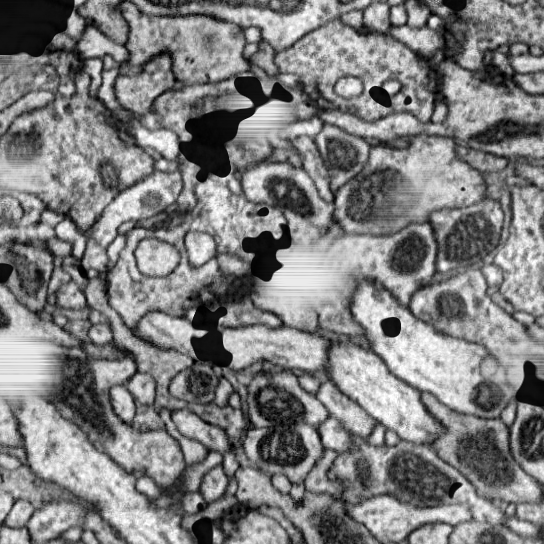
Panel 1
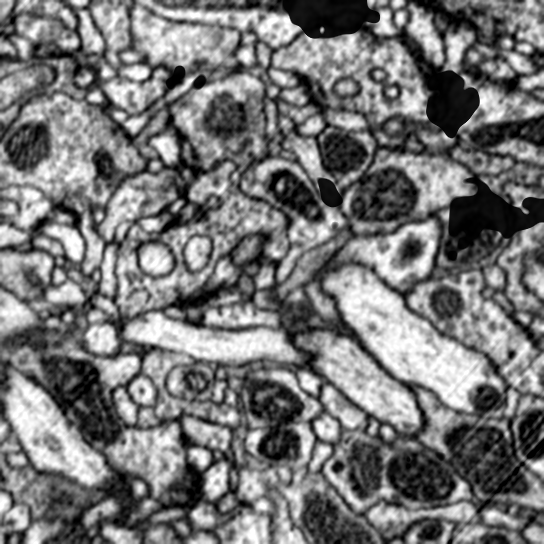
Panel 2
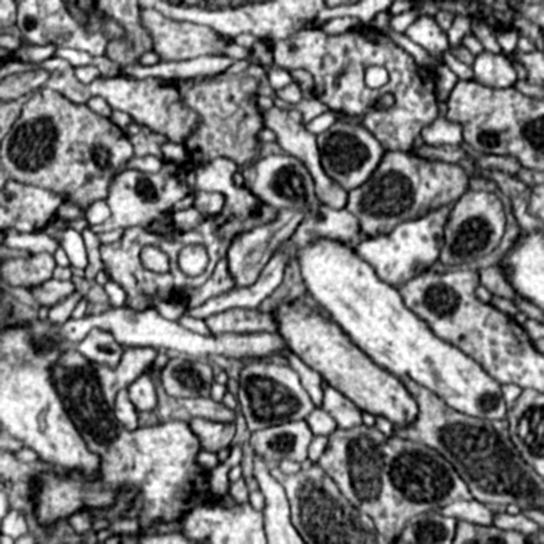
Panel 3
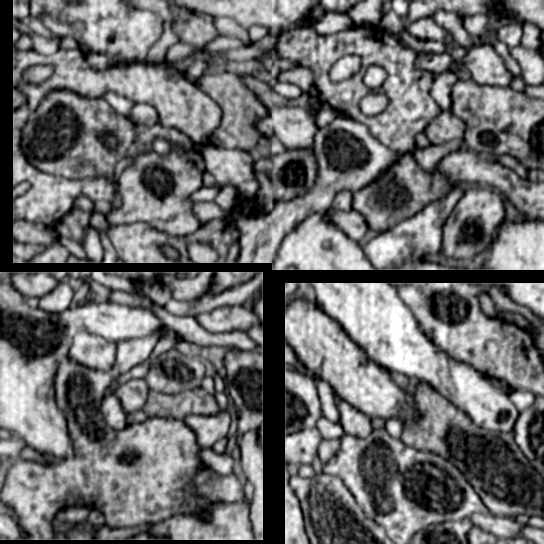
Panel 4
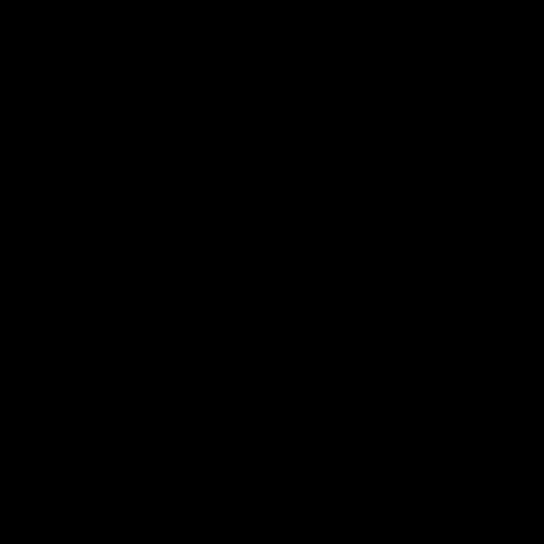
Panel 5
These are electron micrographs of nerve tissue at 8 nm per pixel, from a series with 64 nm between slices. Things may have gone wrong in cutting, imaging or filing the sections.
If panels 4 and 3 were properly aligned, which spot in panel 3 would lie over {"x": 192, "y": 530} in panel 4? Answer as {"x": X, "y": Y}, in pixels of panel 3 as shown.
{"x": 201, "y": 534}

